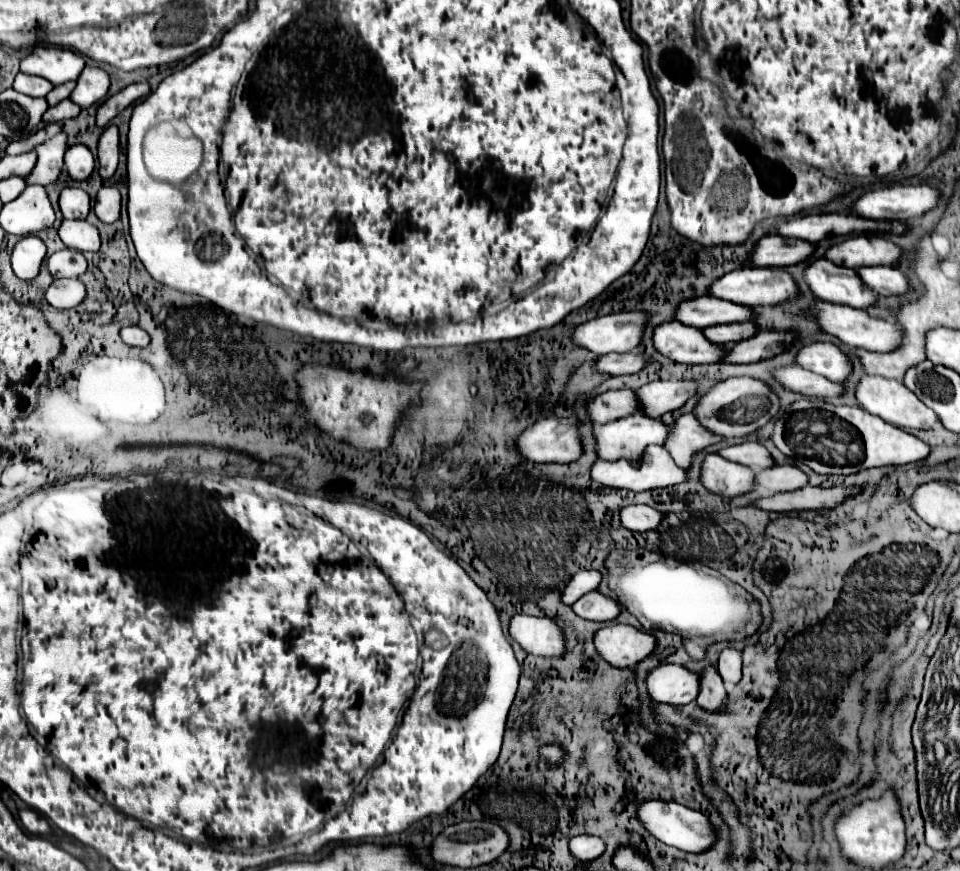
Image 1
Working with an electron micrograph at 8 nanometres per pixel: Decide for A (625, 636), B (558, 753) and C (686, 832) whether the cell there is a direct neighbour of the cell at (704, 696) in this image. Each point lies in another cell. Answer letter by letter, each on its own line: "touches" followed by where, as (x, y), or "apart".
A: apart
B: apart
C: apart

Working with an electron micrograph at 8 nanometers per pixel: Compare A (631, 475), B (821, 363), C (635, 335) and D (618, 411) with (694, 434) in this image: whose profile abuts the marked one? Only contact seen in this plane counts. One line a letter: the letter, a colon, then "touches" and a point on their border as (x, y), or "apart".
A: touches (674, 460)
B: apart
C: apart
D: apart

